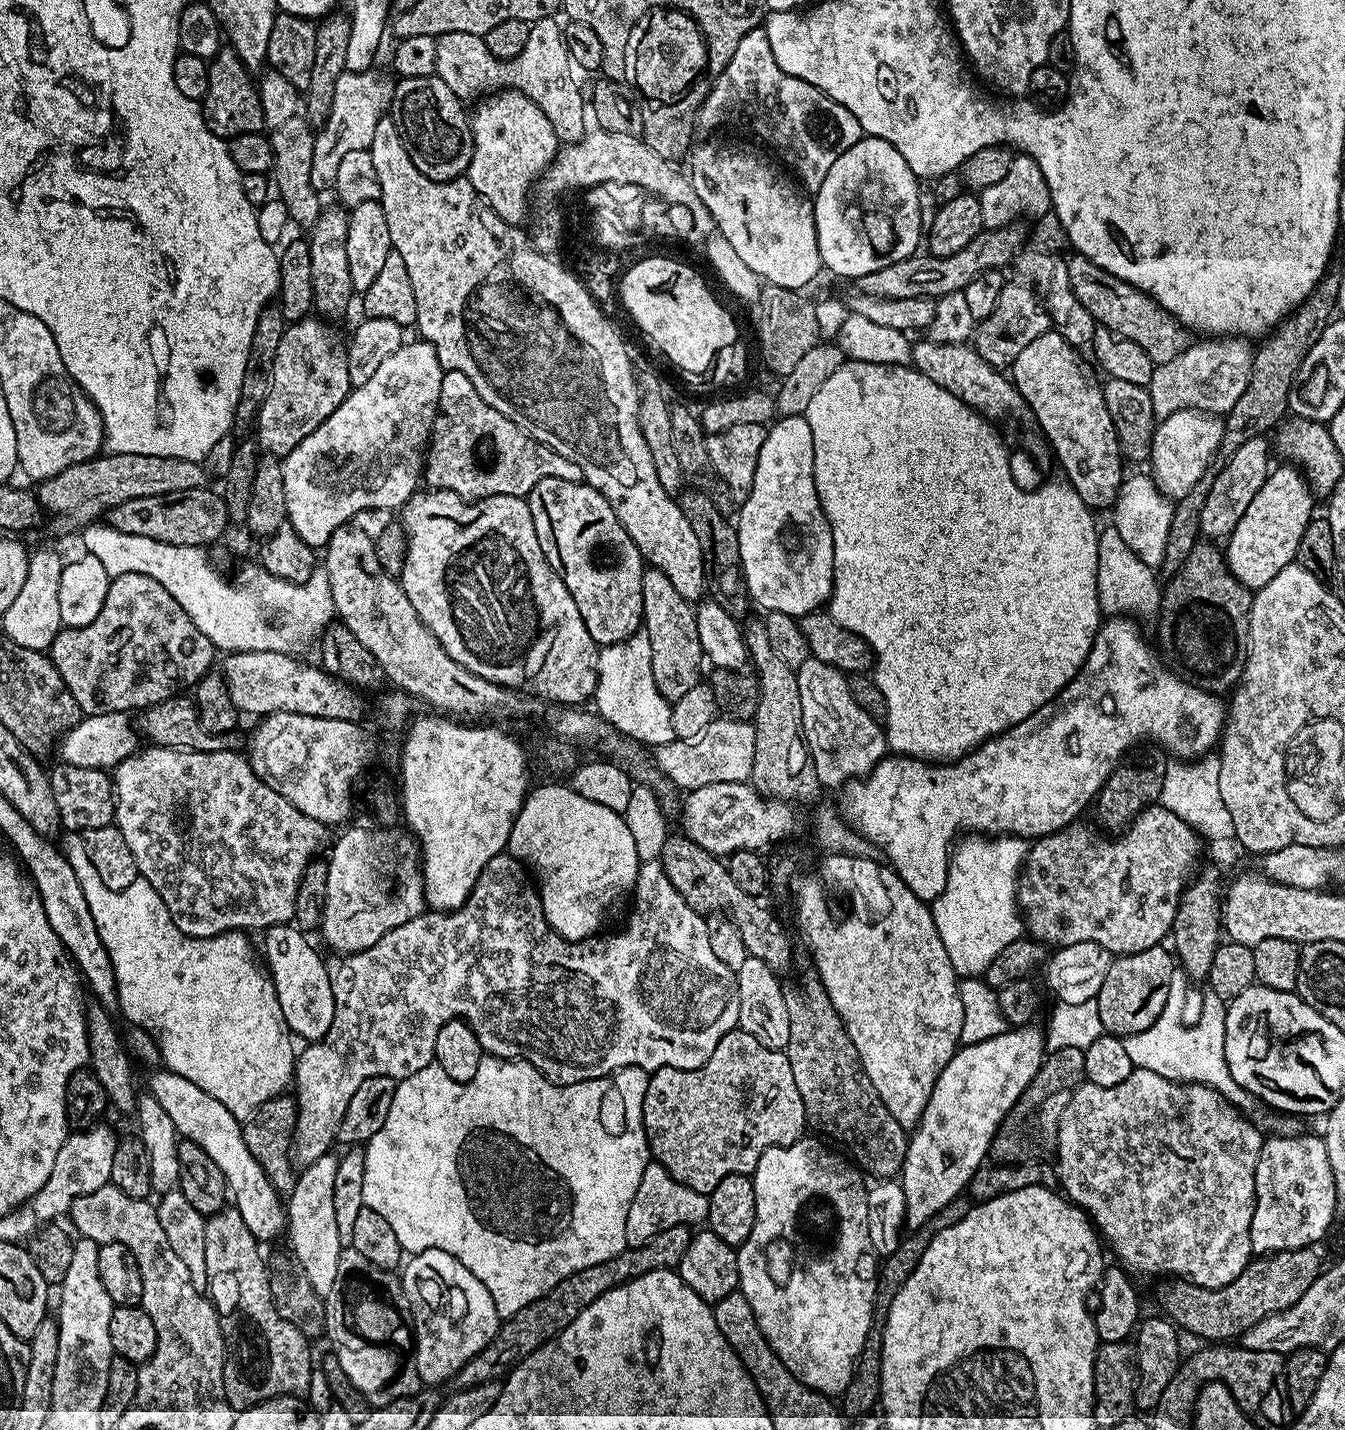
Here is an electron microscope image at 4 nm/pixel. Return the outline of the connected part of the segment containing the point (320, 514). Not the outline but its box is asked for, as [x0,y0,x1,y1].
[283,338,445,550]

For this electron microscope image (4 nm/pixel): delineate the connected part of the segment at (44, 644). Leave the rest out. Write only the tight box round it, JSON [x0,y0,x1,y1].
[2,550,64,652]

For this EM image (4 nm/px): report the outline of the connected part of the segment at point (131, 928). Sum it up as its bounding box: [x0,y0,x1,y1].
[62,834,297,1118]

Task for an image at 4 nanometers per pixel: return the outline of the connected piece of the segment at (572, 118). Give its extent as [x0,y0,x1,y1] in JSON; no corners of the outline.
[434,16,586,145]

